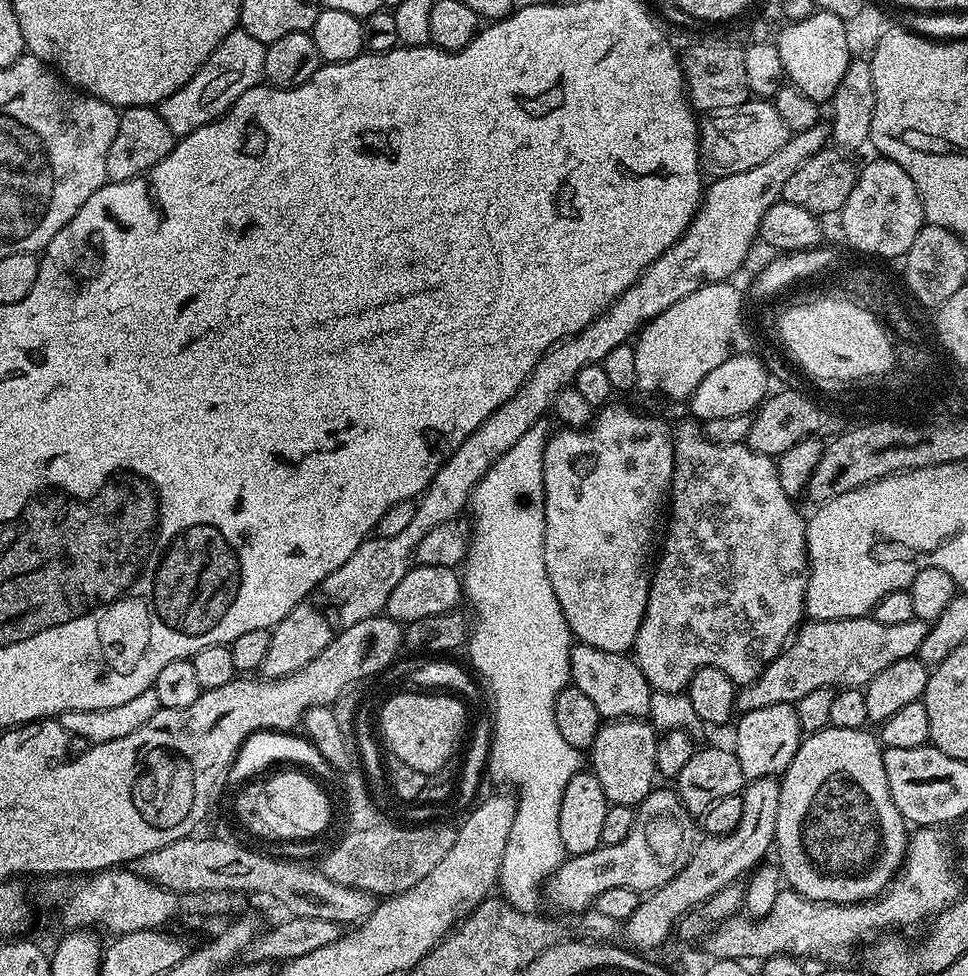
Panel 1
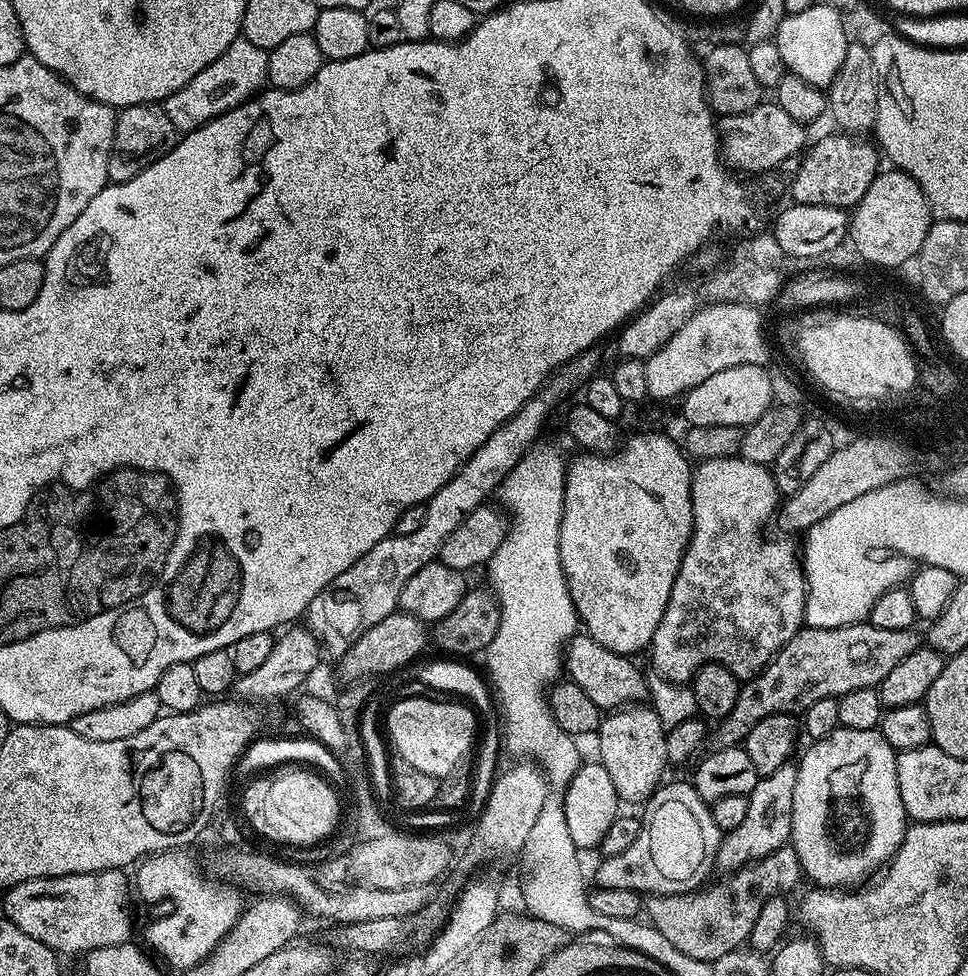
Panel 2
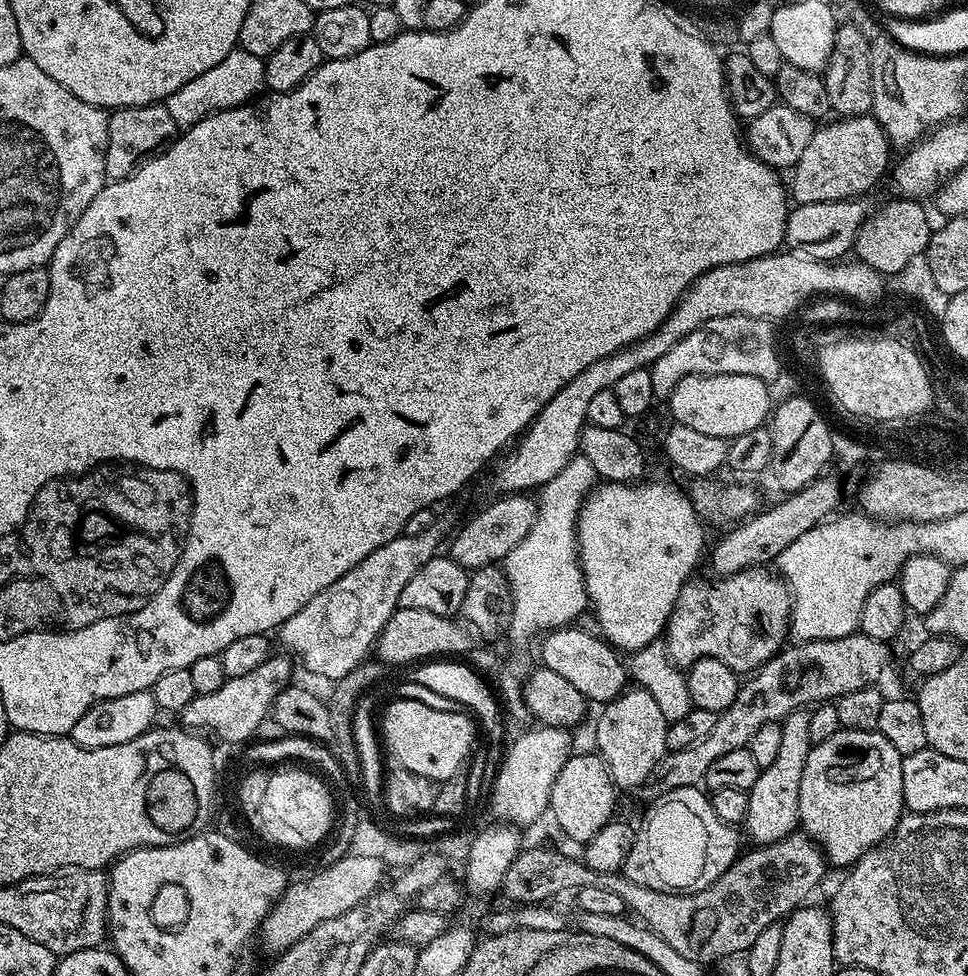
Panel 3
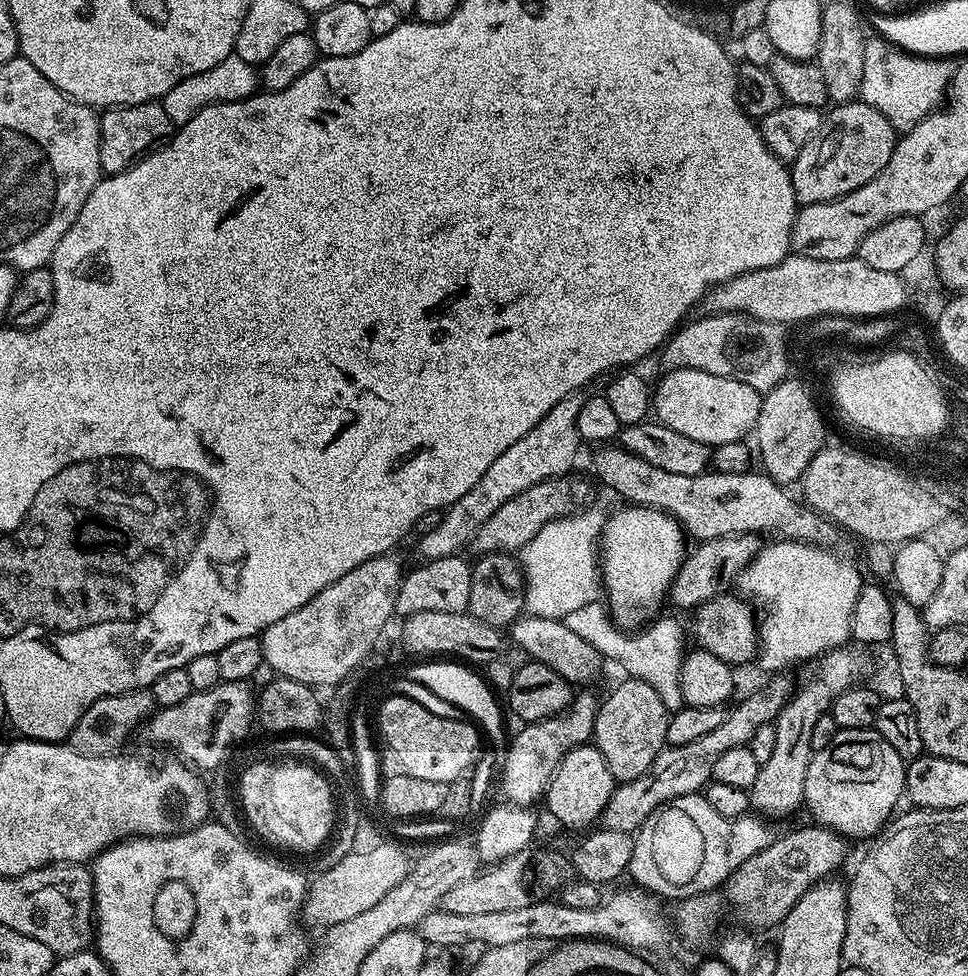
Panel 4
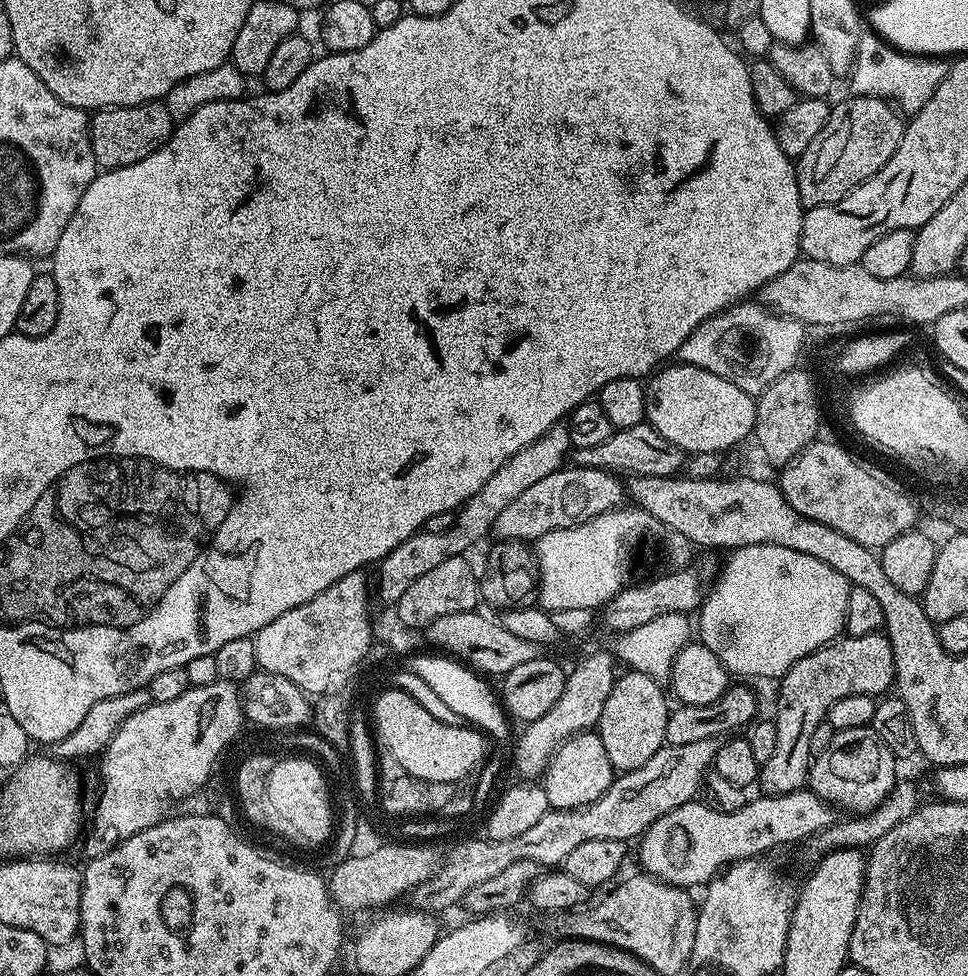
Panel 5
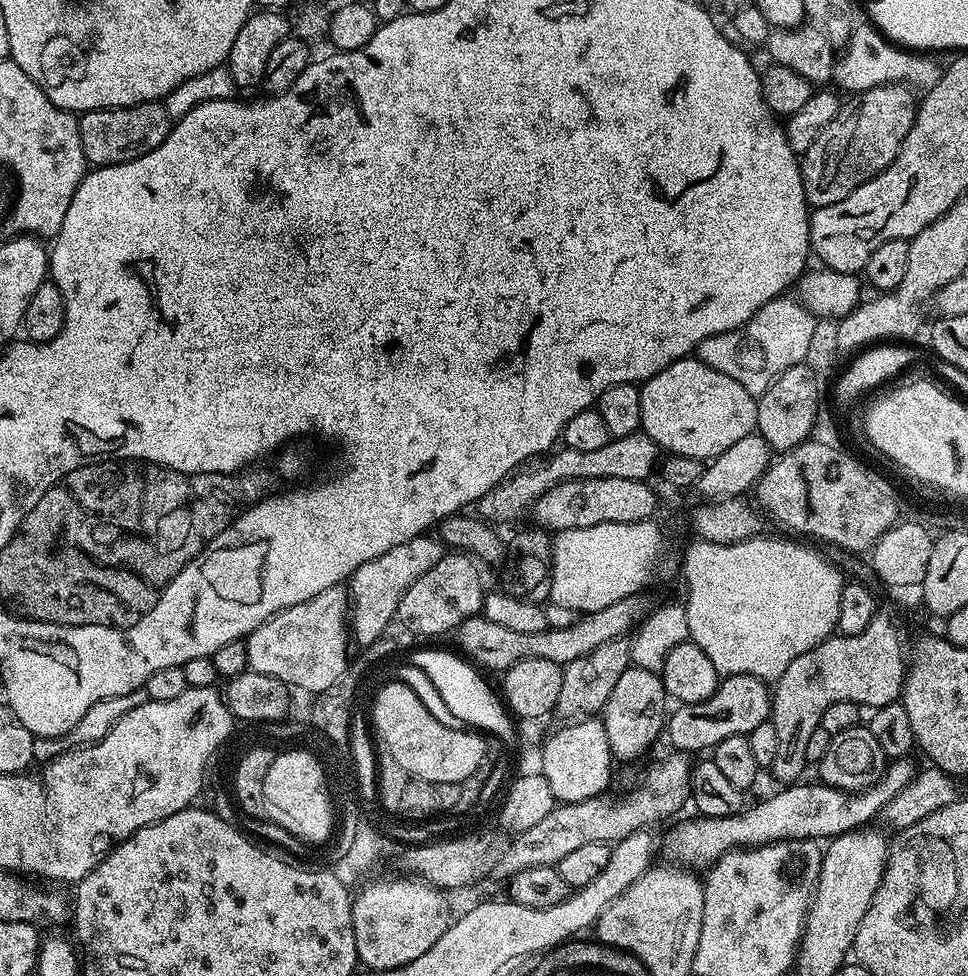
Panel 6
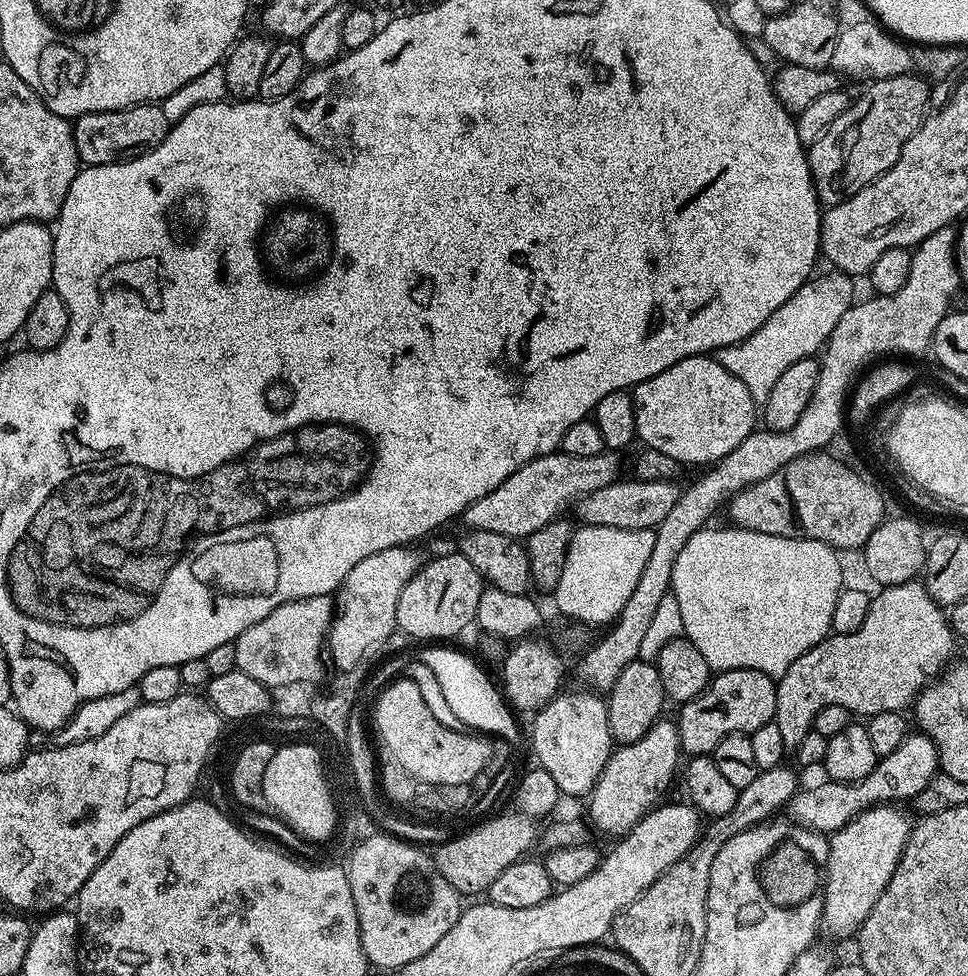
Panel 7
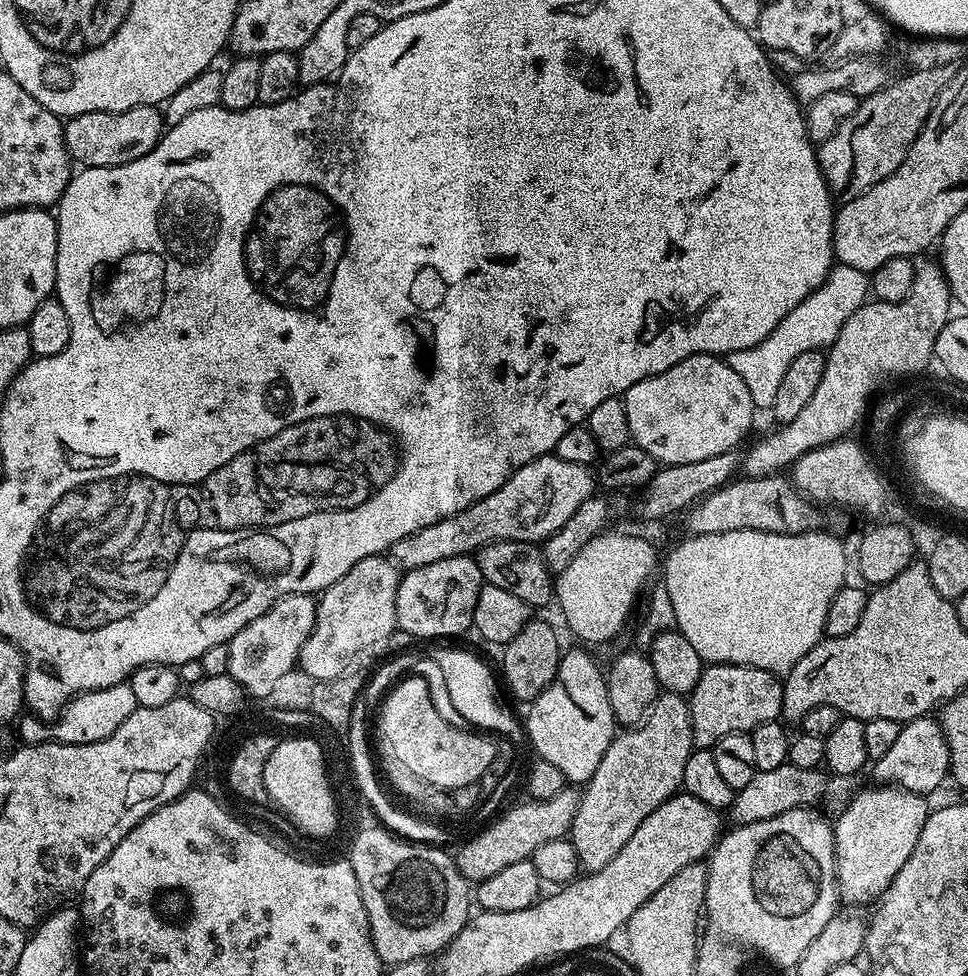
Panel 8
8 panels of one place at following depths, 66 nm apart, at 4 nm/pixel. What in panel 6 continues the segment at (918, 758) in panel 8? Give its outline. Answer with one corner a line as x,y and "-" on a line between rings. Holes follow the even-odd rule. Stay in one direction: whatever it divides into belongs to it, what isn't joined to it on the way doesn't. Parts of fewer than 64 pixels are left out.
908,758
893,759
885,767
878,782
874,782
863,792
847,792
823,782
797,782
781,787
777,796
762,801
754,808
745,807
741,815
684,820
662,840
662,856
673,865
689,870
704,870
732,849
756,848
777,840
824,842
833,836
855,832
856,829
869,825
875,816
877,819
890,800
916,777
917,765
912,765
910,761

